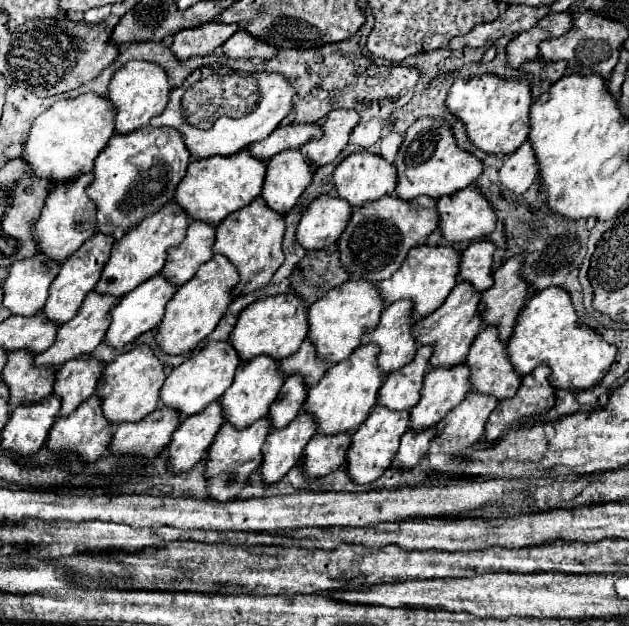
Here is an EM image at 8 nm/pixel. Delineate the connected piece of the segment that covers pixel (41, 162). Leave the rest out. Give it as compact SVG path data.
M92 92L82 94L70 100L56 102L34 120L28 140L24 144L22 158L30 166L28 174L32 178L46 178L50 180L50 184L58 184L76 178L78 174L92 172L96 156L108 144L112 134L114 134L114 108L110 100Z

